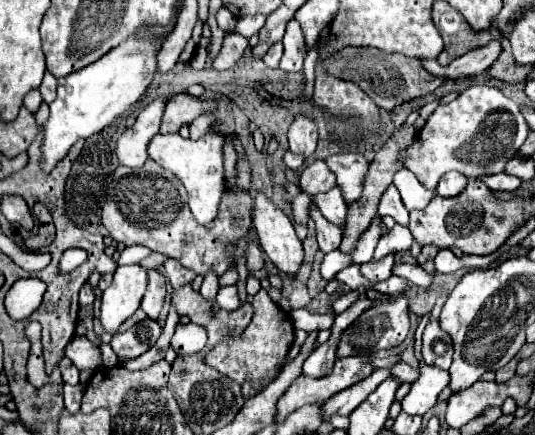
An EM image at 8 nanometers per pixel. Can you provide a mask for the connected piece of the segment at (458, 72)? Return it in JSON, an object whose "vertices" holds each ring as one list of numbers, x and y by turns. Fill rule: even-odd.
{"vertices":[[489,42,489,46,473,50,461,58,455,58,449,66,441,66,437,60,425,60,423,66,427,72,433,76,441,76,447,80,459,80,459,78,471,78,483,74,495,60,497,54,501,52,499,42]]}

